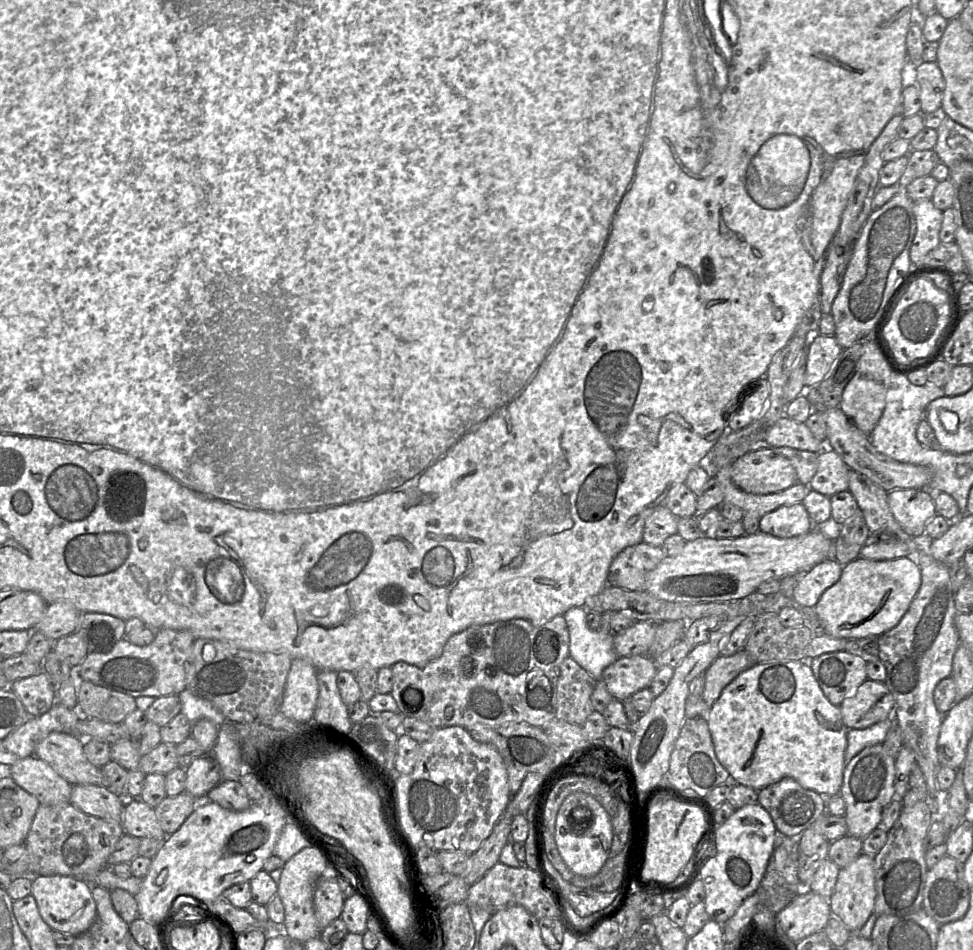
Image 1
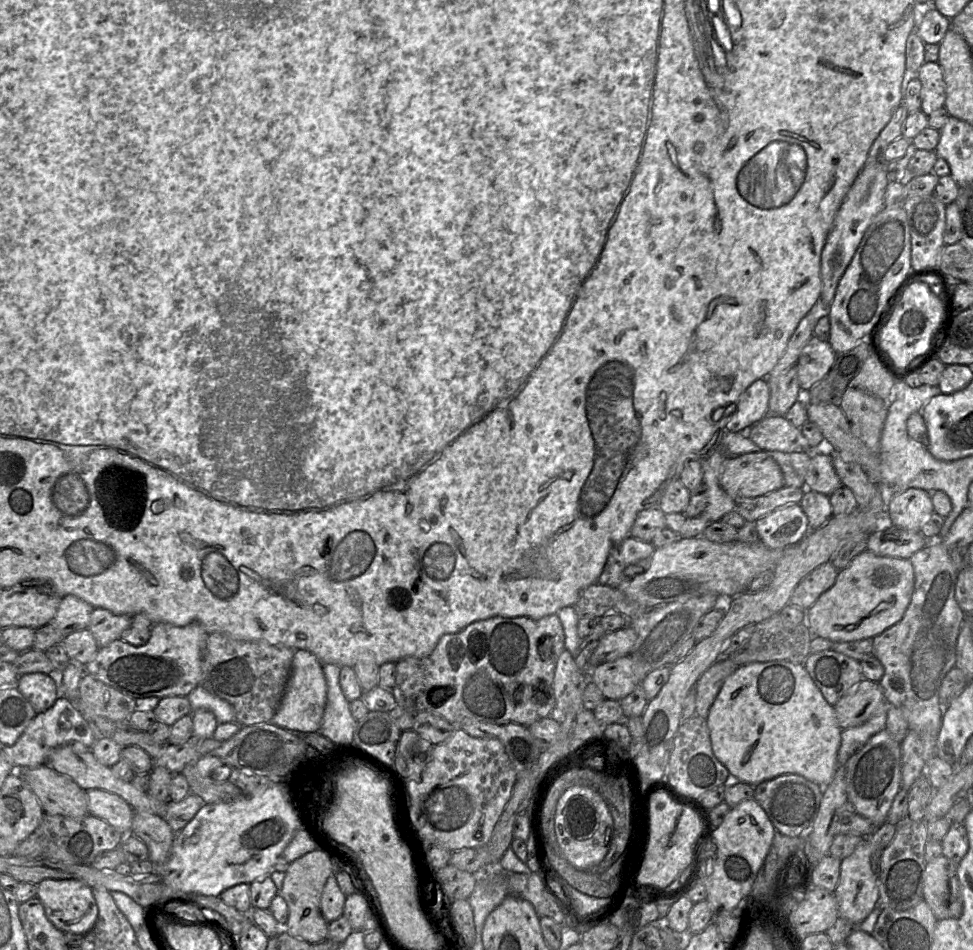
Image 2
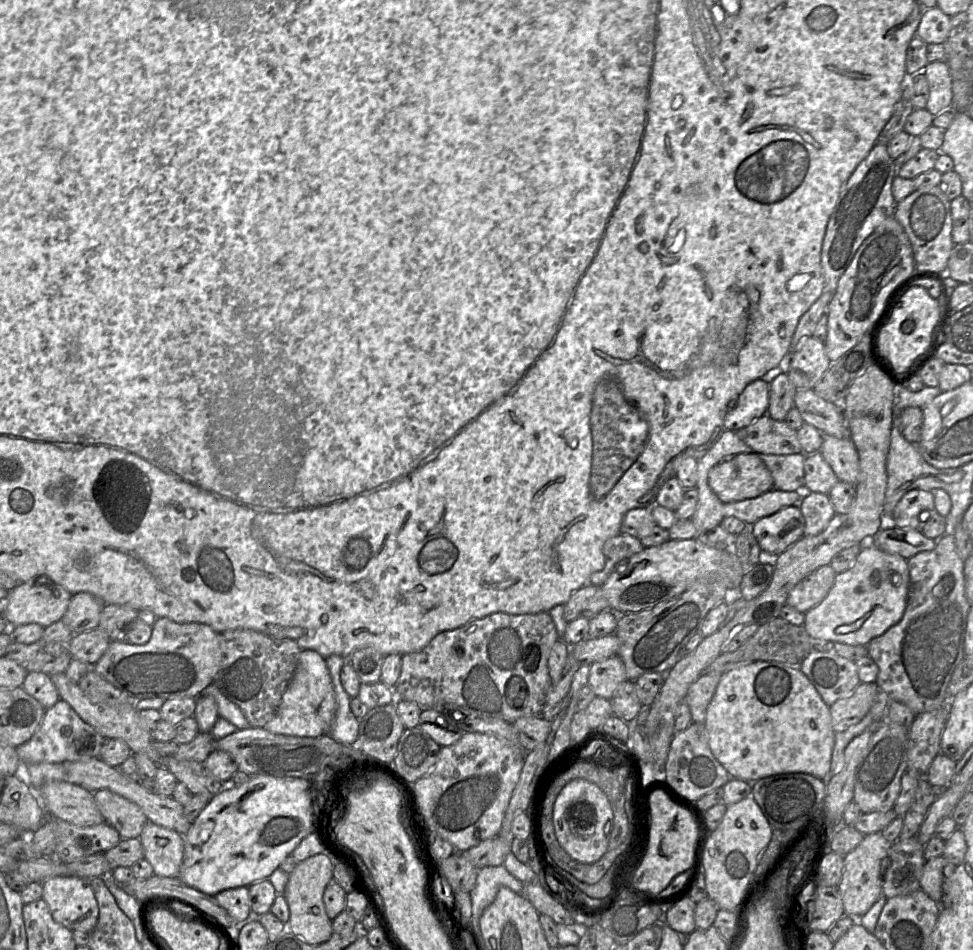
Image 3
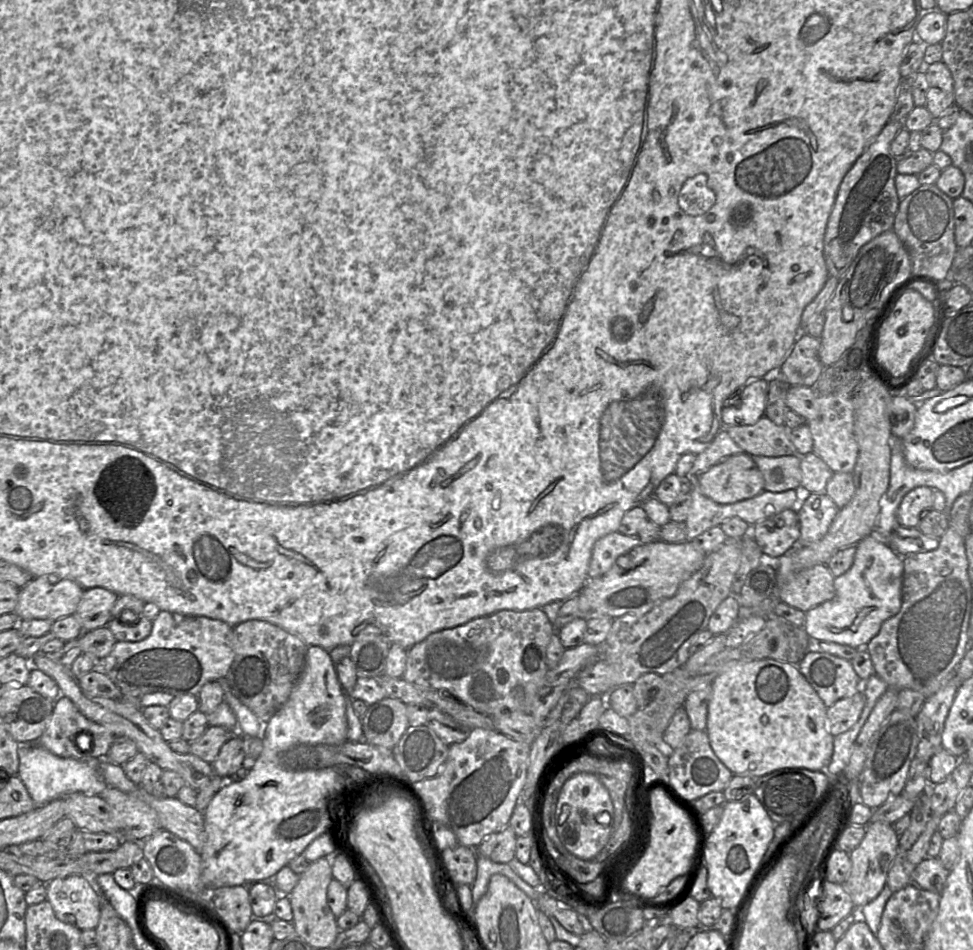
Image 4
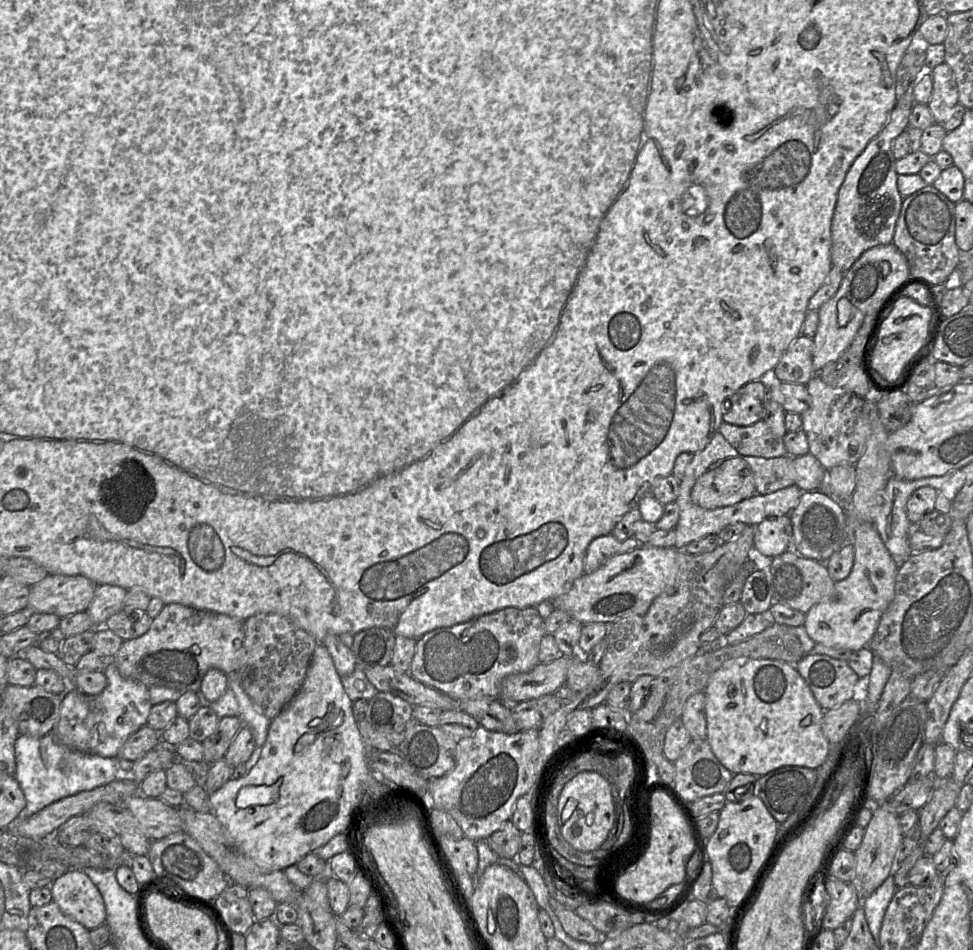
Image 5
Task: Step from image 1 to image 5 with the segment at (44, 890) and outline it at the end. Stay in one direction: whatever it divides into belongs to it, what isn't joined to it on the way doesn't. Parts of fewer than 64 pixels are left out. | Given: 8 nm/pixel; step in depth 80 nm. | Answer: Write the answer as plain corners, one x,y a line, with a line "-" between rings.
69,869
50,885
52,901
61,912
88,930
106,923
102,895
91,879
80,869

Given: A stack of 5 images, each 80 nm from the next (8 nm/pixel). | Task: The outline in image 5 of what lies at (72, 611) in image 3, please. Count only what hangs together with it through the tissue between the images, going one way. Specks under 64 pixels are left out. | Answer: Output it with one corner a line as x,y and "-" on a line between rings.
113,585
96,587
94,598
86,610
95,628
104,627
109,617
122,610
127,592

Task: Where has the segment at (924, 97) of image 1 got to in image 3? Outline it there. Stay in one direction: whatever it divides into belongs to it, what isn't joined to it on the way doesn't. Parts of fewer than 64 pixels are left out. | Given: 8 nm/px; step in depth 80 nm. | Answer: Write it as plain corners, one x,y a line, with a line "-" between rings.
945,60
928,63
924,73
929,83
926,109
936,116
952,105
951,73

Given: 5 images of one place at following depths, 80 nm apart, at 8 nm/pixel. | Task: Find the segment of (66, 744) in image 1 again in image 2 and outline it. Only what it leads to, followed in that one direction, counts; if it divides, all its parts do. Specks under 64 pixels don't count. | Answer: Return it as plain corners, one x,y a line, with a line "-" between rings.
70,743
53,749
48,758
47,765
57,772
70,777
79,787
88,791
101,789
116,794
124,799
135,812
146,812
164,819
168,802
161,802
153,798
148,792
141,792
131,782
125,782
117,778
111,767
101,764
93,755
91,749
81,743

